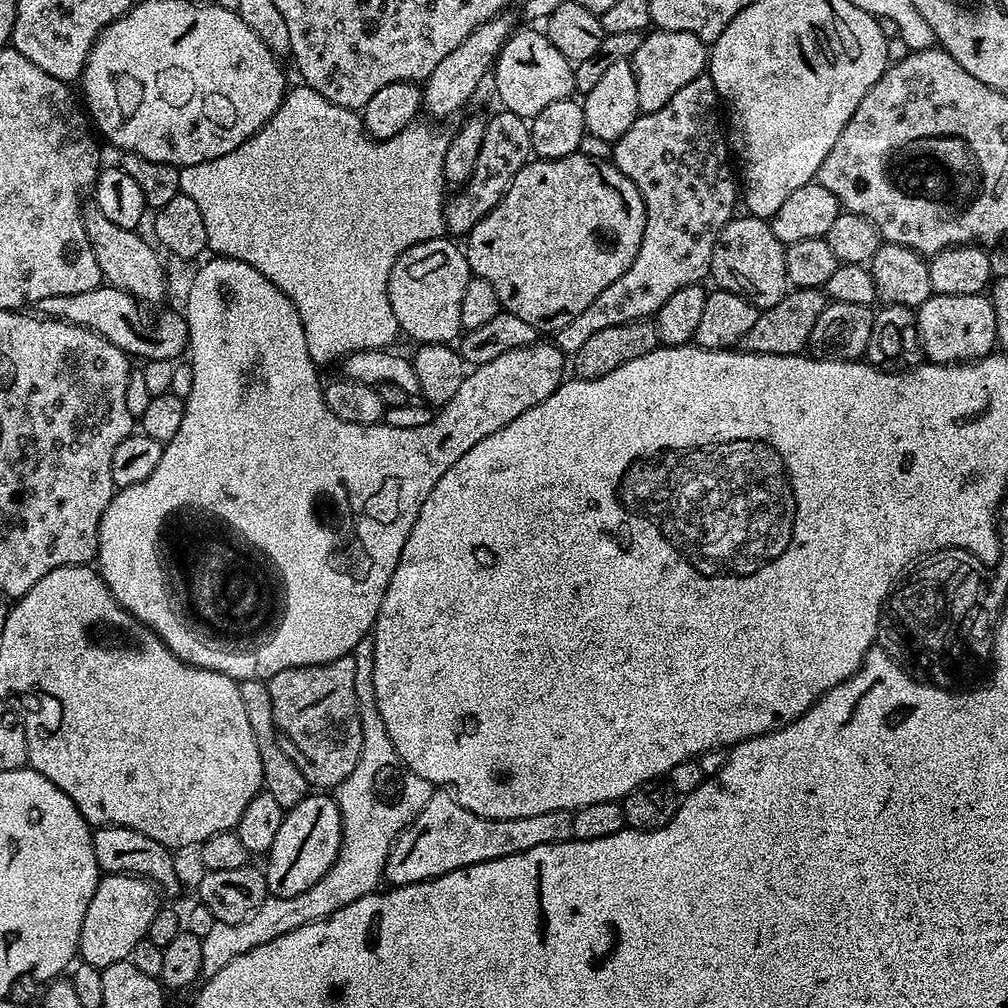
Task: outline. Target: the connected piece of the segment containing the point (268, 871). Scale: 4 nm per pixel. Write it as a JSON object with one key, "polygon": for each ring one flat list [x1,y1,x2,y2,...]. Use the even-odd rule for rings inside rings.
{"polygon":[[310,794,298,802,298,806,287,809,282,826,278,826,274,846,270,846,266,853,268,865,262,868,268,895,294,898,310,890,310,886,314,886,314,882,318,882,318,878,322,878,322,874,334,866,343,840,340,808,331,795]]}

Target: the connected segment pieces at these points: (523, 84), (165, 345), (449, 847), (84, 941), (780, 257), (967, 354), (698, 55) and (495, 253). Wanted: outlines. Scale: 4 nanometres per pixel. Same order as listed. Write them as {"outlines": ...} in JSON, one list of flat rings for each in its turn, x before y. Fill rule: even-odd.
{"outlines":[[[526,26,521,30,513,31,504,43,504,49,496,60,494,75,496,78,495,95,505,109,525,118,537,116,550,102,569,99,573,95,576,83,574,82,574,65,554,47,543,31]],[[101,286,94,290,82,290,82,294,58,294,54,298,42,298,34,306,35,315,43,316,46,320,61,320,67,324,77,324,83,328,88,328,92,332,97,332,106,342,114,342,118,350,128,353,129,357,145,360,170,360,173,362,181,359,180,355,185,355,188,347,188,321,183,315,176,312,164,312,161,316,147,316,143,312,141,301,138,301,130,293,124,292,120,288,111,286]],[[433,790,430,802,422,806,422,810,392,844,386,858,384,880,392,886,417,884,442,874,450,874,459,868,474,866,478,862,522,854,526,850,534,850,534,846,561,844,572,839,573,830,574,822,569,810,530,814,530,818,491,820,463,808,451,791]],[[122,872,101,875,94,898,90,898,90,906,86,906,86,918,82,918,79,959,101,970,114,962,129,959,134,946,147,937,150,921,161,906,161,893,149,880,125,876]],[[733,218,728,225,720,231,720,236,714,246,712,255,711,279,716,279,715,287,722,292,738,294,746,298,755,308,761,310,774,306,790,290,788,275,786,274,785,245,778,238,774,238,774,230,767,220,755,218]],[[933,294,916,309,922,356,929,364,963,364,993,355,997,347,996,315,984,294]],[[665,28,649,31,642,46,638,46,638,50,630,58,638,86,638,106,641,113,662,110,662,106,666,106,666,102,670,102,670,98,674,98,674,94,682,90,682,86,690,86,694,78,705,75,709,51,709,45,694,34]],[[579,151,566,158,529,160,526,166,522,166,522,170,518,170,518,174,514,174,514,182,510,182,510,190,506,190,498,206,494,206,494,210,490,210,490,214,486,214,486,218,482,218,482,222,478,222,478,226,474,226,474,230,470,230,466,237,464,256,468,260,468,268,472,271,473,277,490,282,494,294,498,294,501,309,522,318,522,322,530,322,530,326,534,326,540,334,555,334,562,326,574,322,574,318,578,318,578,314,582,314,582,310,586,310,586,306,590,306,590,302,594,302,594,298,598,298,598,294,602,294,602,290,606,290,610,282,618,282,618,278,622,278,622,274,630,270,642,246,644,203,642,194,638,194,638,186,634,186,634,182,630,182,630,178,626,178,626,174,622,174,616,165,607,159,595,160,592,156,584,155,583,151]]]}

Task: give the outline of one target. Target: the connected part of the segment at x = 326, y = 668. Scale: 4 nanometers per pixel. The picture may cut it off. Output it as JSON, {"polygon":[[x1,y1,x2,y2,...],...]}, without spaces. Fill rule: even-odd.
{"polygon":[[351,654,325,664,287,668,267,680,274,726,282,750,302,770,316,790,335,790,358,766,362,754,362,722,356,697,354,658]]}

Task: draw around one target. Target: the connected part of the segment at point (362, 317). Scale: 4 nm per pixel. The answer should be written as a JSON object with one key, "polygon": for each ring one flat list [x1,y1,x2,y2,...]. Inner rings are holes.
{"polygon":[[307,86,289,87,284,93,284,103,258,131,242,146,238,146,230,154,222,158,214,158,206,162,198,162,180,169,180,191,183,195,194,198,198,210,202,210,202,222,206,222,207,251,209,253,234,258,254,266,258,274,266,274,290,302,298,310,302,318,302,330,306,330,306,350,310,350,310,358,318,366,332,364,335,360,343,361,345,357,356,351,368,351,371,348,391,349,396,336,401,335,398,318,394,318,394,310,390,310,388,297,388,279,394,262,407,248,423,240,435,240,445,231,444,206,446,203,446,185,442,174,442,158,446,158,446,146,450,139,449,129,439,128,439,123,420,124,413,122,406,126,394,138,389,140,373,140,364,128,359,111,334,106,318,90]]}

